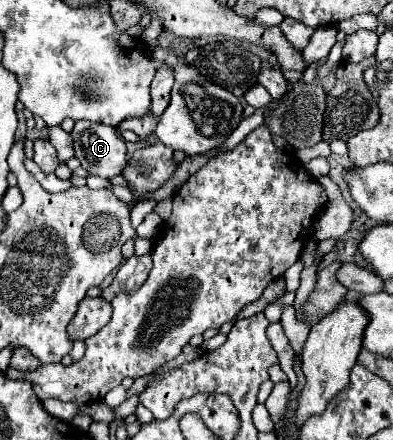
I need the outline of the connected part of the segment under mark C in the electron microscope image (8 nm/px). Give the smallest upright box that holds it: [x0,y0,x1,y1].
[72,122,126,178]

